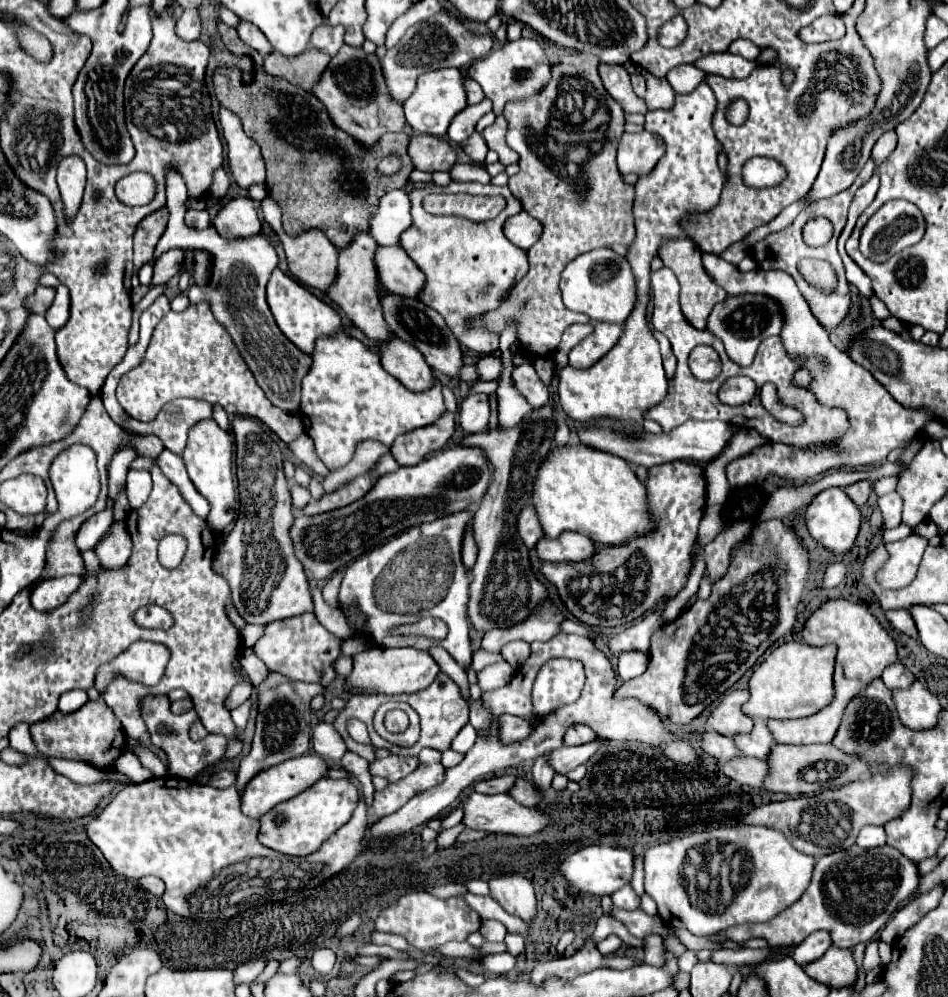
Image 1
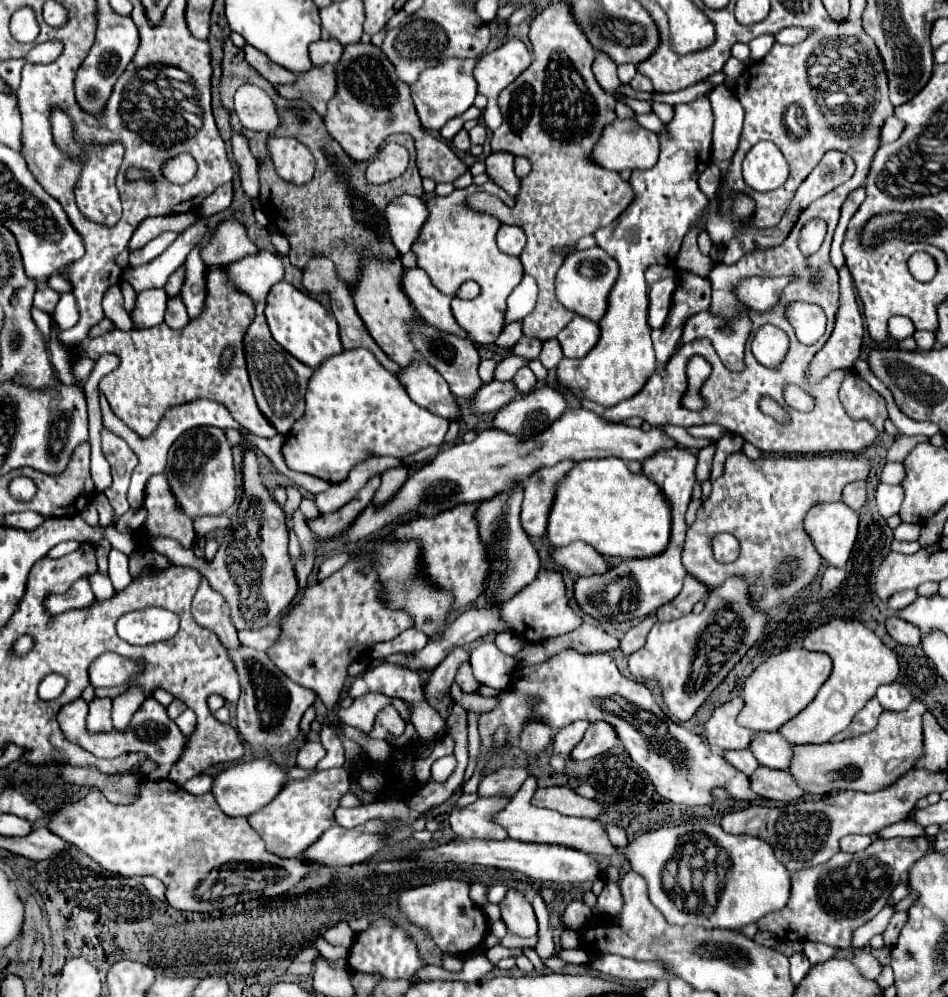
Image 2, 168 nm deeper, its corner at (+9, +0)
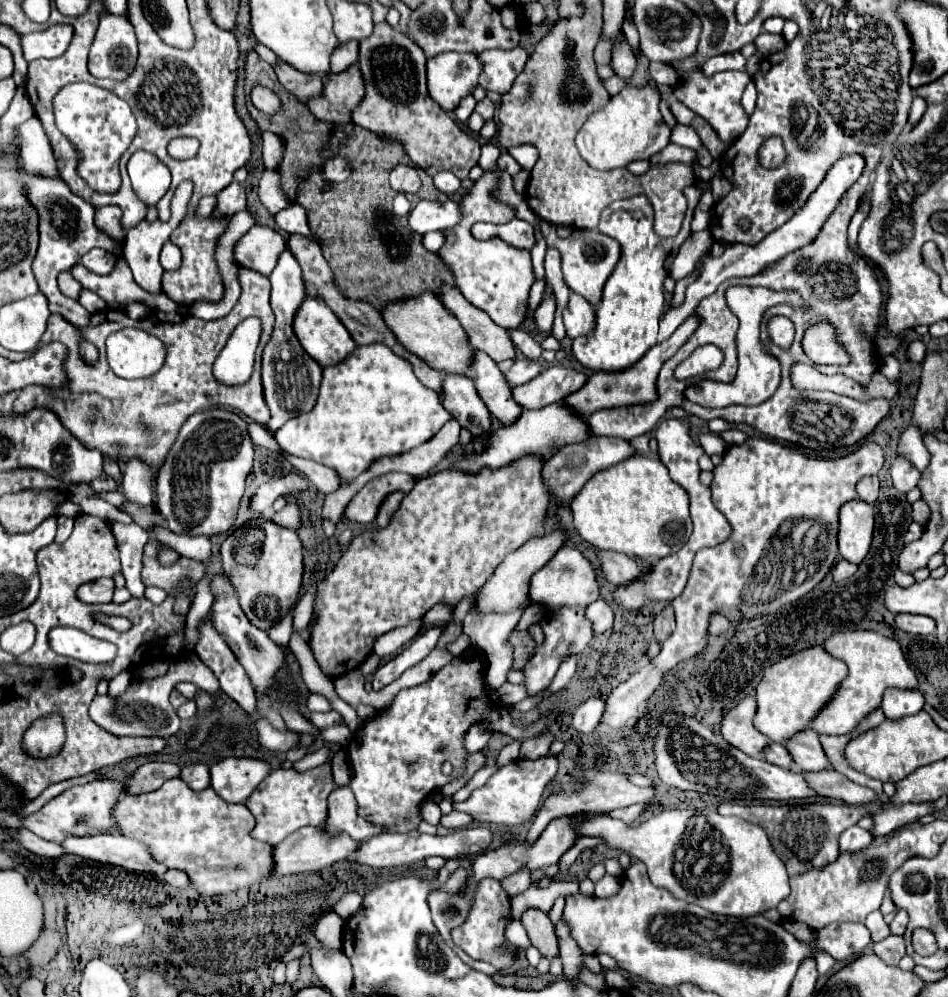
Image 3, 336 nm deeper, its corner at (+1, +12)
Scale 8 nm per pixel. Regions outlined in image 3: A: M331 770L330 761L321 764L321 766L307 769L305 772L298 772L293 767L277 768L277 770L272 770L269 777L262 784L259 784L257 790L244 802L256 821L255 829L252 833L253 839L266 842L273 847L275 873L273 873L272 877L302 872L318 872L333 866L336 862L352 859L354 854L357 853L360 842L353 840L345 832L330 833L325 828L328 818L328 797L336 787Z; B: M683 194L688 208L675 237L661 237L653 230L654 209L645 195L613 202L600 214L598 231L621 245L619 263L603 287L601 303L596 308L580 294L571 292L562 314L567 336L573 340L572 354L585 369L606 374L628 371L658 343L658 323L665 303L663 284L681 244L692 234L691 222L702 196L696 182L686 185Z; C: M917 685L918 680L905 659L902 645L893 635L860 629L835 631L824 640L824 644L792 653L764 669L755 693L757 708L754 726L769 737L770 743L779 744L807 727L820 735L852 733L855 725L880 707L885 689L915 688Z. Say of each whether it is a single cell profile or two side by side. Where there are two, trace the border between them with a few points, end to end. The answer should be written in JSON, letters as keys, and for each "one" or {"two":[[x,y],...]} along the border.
{"A":{"two":[[324,824],[305,825],[289,834],[273,847]]},"B":{"two":[[595,308],[594,328],[587,335],[580,335],[573,340]]},"C":{"two":[[822,644],[844,663],[847,672],[830,698],[810,720],[809,726]]}}

